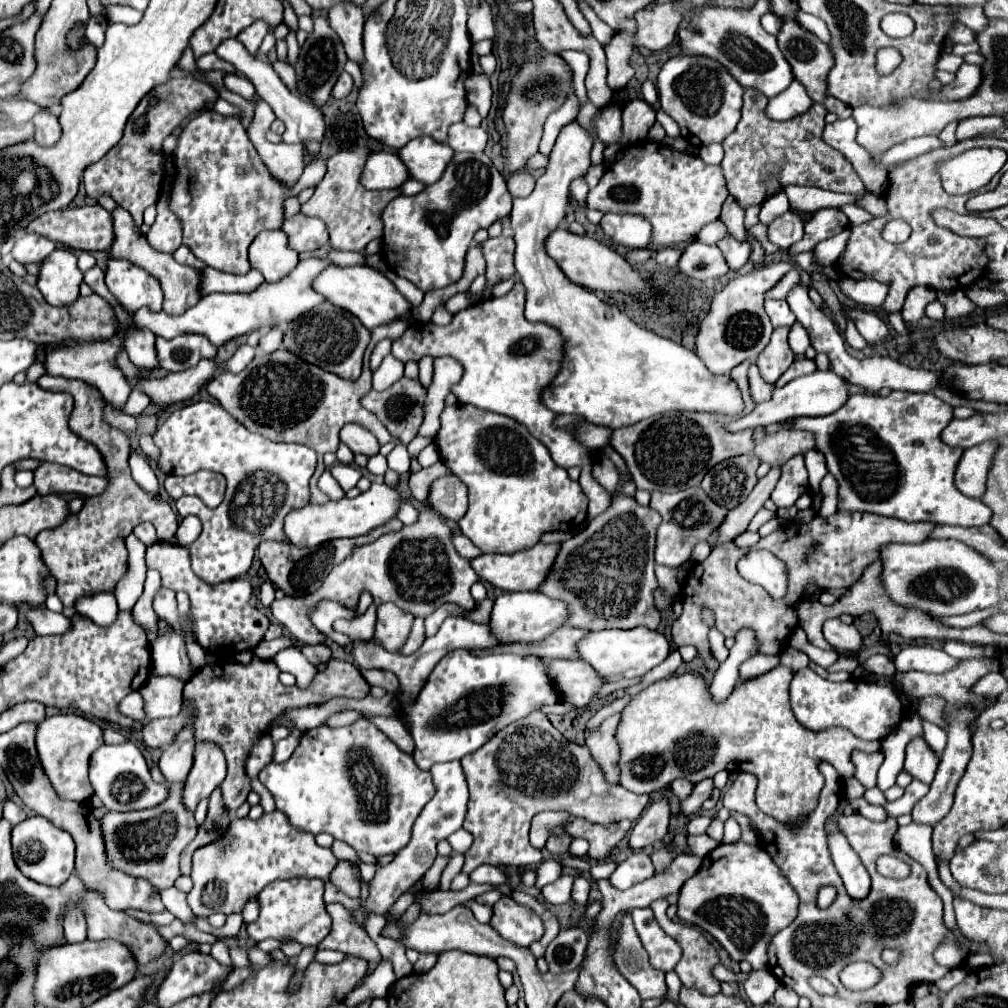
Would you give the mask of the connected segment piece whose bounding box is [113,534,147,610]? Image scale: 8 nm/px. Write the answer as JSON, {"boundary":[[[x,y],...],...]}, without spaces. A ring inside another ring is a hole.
{"boundary":[[[135,534],[127,536],[125,540],[127,552],[129,552],[129,570],[125,572],[123,580],[117,582],[115,586],[115,598],[121,610],[131,610],[137,602],[137,598],[143,592],[143,582],[145,582],[145,544],[139,542],[139,538]]]}

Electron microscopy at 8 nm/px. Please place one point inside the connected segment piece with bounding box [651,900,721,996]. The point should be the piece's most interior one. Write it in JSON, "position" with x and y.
{"position":[699,956]}

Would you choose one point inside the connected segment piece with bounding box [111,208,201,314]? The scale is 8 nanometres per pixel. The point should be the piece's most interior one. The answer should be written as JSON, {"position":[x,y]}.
{"position":[180,285]}

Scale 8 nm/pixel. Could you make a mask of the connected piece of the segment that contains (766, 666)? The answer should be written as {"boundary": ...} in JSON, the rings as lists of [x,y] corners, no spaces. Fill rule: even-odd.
{"boundary":[[[755,654],[753,658],[745,660],[745,662],[739,666],[739,680],[741,680],[741,682],[753,680],[753,678],[757,678],[757,676],[773,670],[775,666],[779,666],[779,654],[777,654],[777,656]]]}

